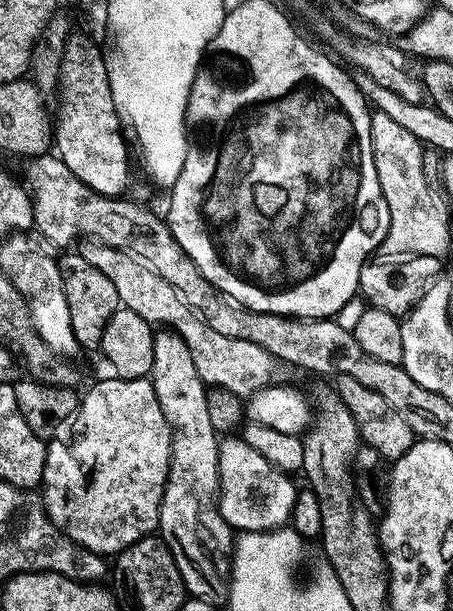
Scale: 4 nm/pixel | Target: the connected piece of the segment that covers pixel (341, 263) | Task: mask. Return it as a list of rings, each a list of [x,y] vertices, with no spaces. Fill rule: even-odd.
[[[356,84],[354,85],[354,94],[338,94],[338,92],[334,92],[334,94],[344,102],[346,110],[350,112],[350,116],[354,120],[354,126],[358,130],[358,136],[360,136],[360,144],[362,144],[362,164],[364,164],[362,172],[364,172],[364,180],[362,180],[362,188],[360,188],[360,196],[358,196],[358,216],[360,218],[352,226],[352,230],[346,234],[346,238],[342,240],[342,244],[340,244],[340,248],[336,252],[334,264],[330,264],[328,272],[320,274],[318,278],[314,278],[312,282],[300,286],[298,290],[280,296],[280,300],[272,300],[272,304],[268,304],[268,300],[260,300],[260,304],[256,304],[256,311],[272,312],[274,315],[297,318],[335,317],[346,306],[348,300],[352,296],[357,295],[360,287],[362,266],[375,252],[376,247],[384,241],[388,233],[390,210],[386,206],[386,198],[382,194],[382,186],[378,178],[378,170],[374,166],[374,154],[372,153],[372,143],[370,142],[370,122],[372,121],[370,104]],[[358,110],[362,114],[360,116],[362,124],[358,124]],[[362,138],[366,138],[366,140],[362,140]]]

